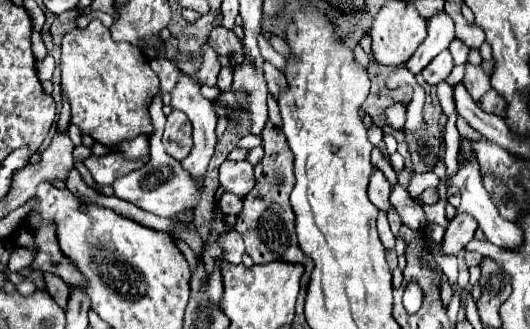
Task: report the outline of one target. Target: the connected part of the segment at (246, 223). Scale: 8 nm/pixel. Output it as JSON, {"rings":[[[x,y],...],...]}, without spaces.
{"rings":[[[270,120],[262,130],[262,148],[264,148],[264,158],[260,164],[254,166],[256,186],[244,196],[244,210],[238,214],[234,230],[242,234],[246,244],[246,254],[254,260],[254,264],[268,264],[276,260],[302,264],[304,276],[300,284],[302,288],[306,288],[308,268],[312,268],[312,262],[298,248],[298,240],[294,234],[294,212],[288,200],[290,190],[294,188],[294,154],[288,146],[284,132],[278,126],[274,126]]]}

